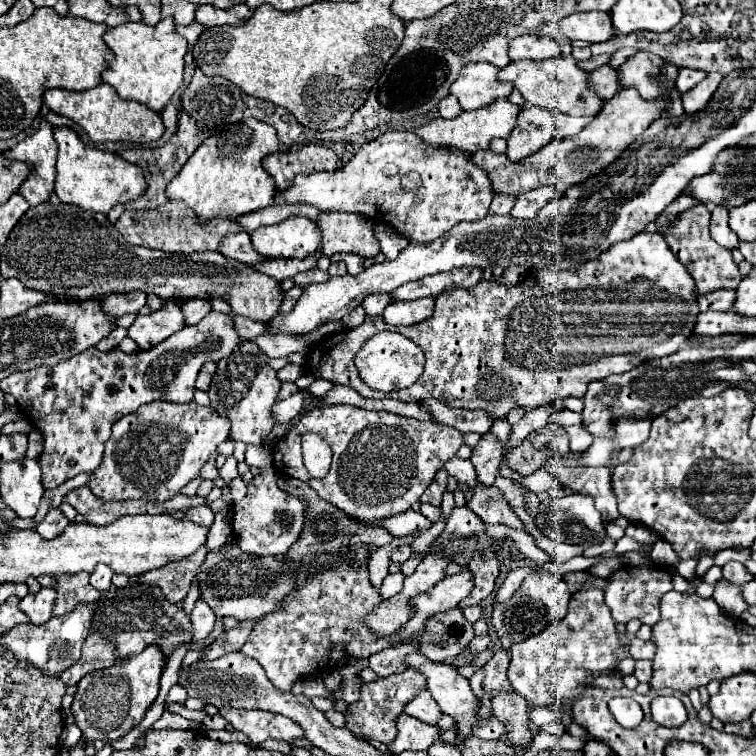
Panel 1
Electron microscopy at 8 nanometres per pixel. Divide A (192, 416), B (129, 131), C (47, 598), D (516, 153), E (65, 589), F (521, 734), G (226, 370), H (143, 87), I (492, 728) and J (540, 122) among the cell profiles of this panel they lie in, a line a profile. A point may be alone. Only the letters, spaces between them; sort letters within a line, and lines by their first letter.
A
B
C
D J
E
F
G
H
I

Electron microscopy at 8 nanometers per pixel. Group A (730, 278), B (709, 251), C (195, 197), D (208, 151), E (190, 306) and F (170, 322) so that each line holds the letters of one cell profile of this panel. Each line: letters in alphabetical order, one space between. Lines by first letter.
A B
C D
E
F

